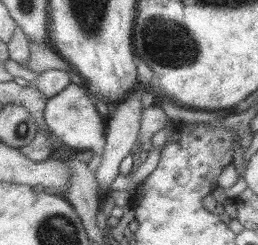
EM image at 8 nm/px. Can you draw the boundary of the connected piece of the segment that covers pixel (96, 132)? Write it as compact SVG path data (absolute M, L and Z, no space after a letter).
M72 82L58 95L48 98L44 108L44 119L49 131L74 151L92 150L95 152L105 147L106 119L97 110L95 100L84 86Z

